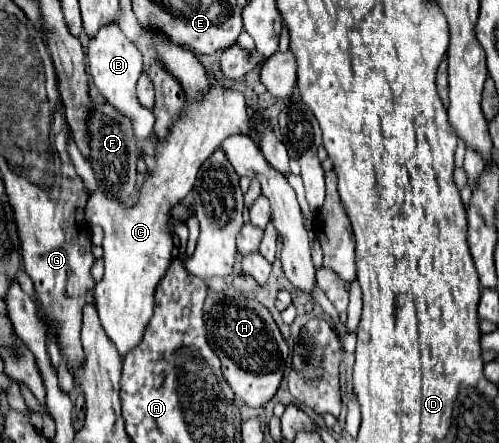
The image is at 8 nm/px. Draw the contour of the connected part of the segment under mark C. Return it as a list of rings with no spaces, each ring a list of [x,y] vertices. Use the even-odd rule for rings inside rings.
[[[212,80],[210,86],[210,94],[206,98],[202,98],[198,104],[188,104],[182,118],[174,122],[170,136],[166,142],[158,144],[158,154],[156,154],[156,168],[154,172],[148,174],[146,182],[142,184],[142,192],[140,192],[140,200],[132,206],[132,208],[124,208],[120,202],[116,200],[108,200],[106,194],[102,194],[100,190],[96,190],[86,204],[86,222],[98,224],[104,228],[104,262],[106,262],[106,270],[104,270],[104,278],[102,282],[98,282],[94,286],[94,300],[100,312],[100,320],[104,326],[104,332],[108,334],[108,338],[114,342],[114,346],[118,348],[120,358],[126,358],[128,352],[132,352],[144,338],[146,326],[152,318],[152,306],[154,306],[154,290],[158,286],[158,282],[162,280],[162,276],[168,270],[168,264],[172,260],[170,252],[172,252],[172,232],[166,228],[168,216],[170,216],[170,208],[174,204],[178,204],[194,186],[196,174],[200,170],[200,166],[208,160],[208,156],[222,144],[224,138],[238,134],[238,132],[246,132],[250,128],[250,118],[246,114],[246,102],[244,96],[232,88],[224,88],[222,84],[216,84]]]

